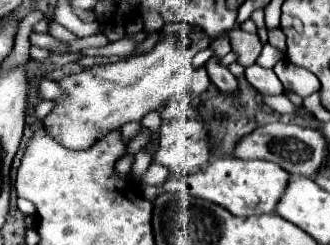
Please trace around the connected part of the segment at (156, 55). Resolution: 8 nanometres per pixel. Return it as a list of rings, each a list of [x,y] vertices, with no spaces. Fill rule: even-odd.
[[[163,35],[157,45],[147,51],[147,53],[137,53],[131,55],[127,59],[121,59],[117,63],[109,63],[109,65],[99,65],[99,67],[91,67],[87,71],[81,71],[77,75],[69,75],[65,79],[59,81],[59,85],[65,89],[67,97],[65,99],[57,99],[55,109],[43,119],[43,125],[47,125],[45,129],[65,147],[69,149],[85,149],[91,147],[95,143],[95,139],[107,135],[113,129],[119,129],[123,123],[127,121],[141,121],[149,111],[157,109],[159,105],[165,105],[167,99],[179,95],[181,91],[185,91],[191,85],[191,77],[193,77],[193,57],[195,57],[195,49],[185,51],[185,47],[193,47],[191,41],[185,41],[181,35]]]

